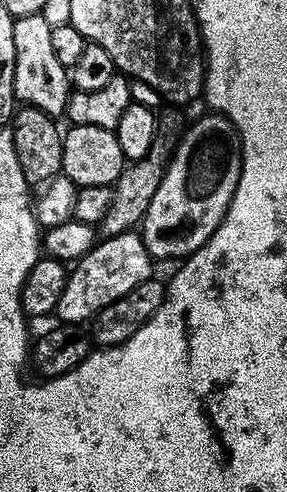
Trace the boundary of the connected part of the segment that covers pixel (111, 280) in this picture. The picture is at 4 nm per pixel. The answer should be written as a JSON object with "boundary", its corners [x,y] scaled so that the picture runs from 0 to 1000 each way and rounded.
{"boundary":[[[477,467],[436,470],[387,486],[359,484],[331,492],[321,508],[254,537],[230,561],[230,585],[202,614],[199,646],[220,659],[296,659],[296,648],[324,650],[390,612],[443,600],[488,571],[526,565],[530,528]]]}

